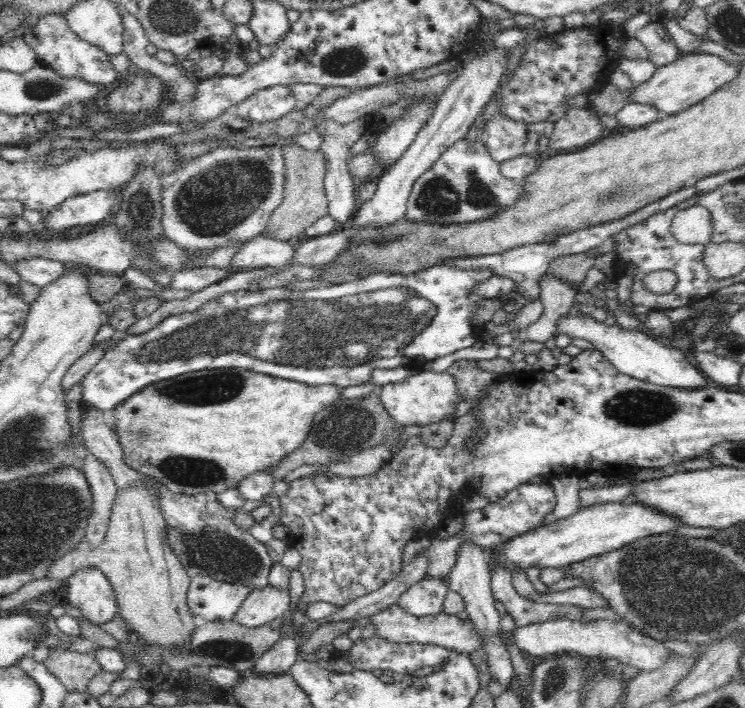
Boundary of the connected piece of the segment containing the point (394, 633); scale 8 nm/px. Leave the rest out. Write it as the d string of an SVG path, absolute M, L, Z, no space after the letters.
M392 604L374 614L371 623L375 626L377 637L388 642L434 644L452 650L455 655L470 654L473 650L481 648L481 634L476 632L472 621L469 618L462 620L456 614L446 614L444 611L435 615L414 616L400 608L399 604Z

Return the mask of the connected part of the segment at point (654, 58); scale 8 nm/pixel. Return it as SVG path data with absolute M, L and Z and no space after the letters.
M658 18L636 30L634 37L649 51L648 60L656 67L670 64L682 55Z

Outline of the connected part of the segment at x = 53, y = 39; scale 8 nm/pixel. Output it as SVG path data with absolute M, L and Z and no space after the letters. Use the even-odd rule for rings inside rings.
M62 13L44 14L39 17L38 23L23 37L37 54L38 62L44 67L50 67L62 78L79 78L96 86L106 86L107 89L122 78L113 68L110 56L72 32Z

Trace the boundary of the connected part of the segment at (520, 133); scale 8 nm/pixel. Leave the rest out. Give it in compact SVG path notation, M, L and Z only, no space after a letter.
M498 113L483 124L478 138L500 163L514 156L546 152L554 126L548 120L536 124L516 122Z

